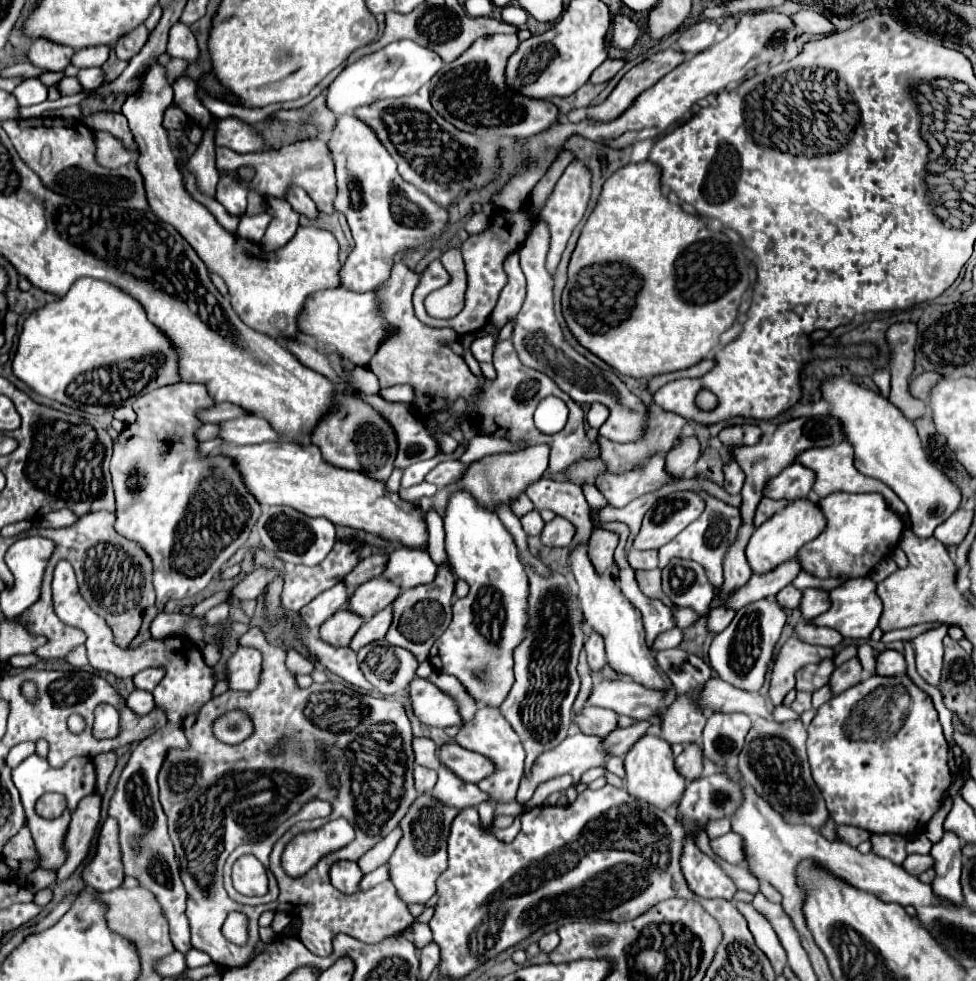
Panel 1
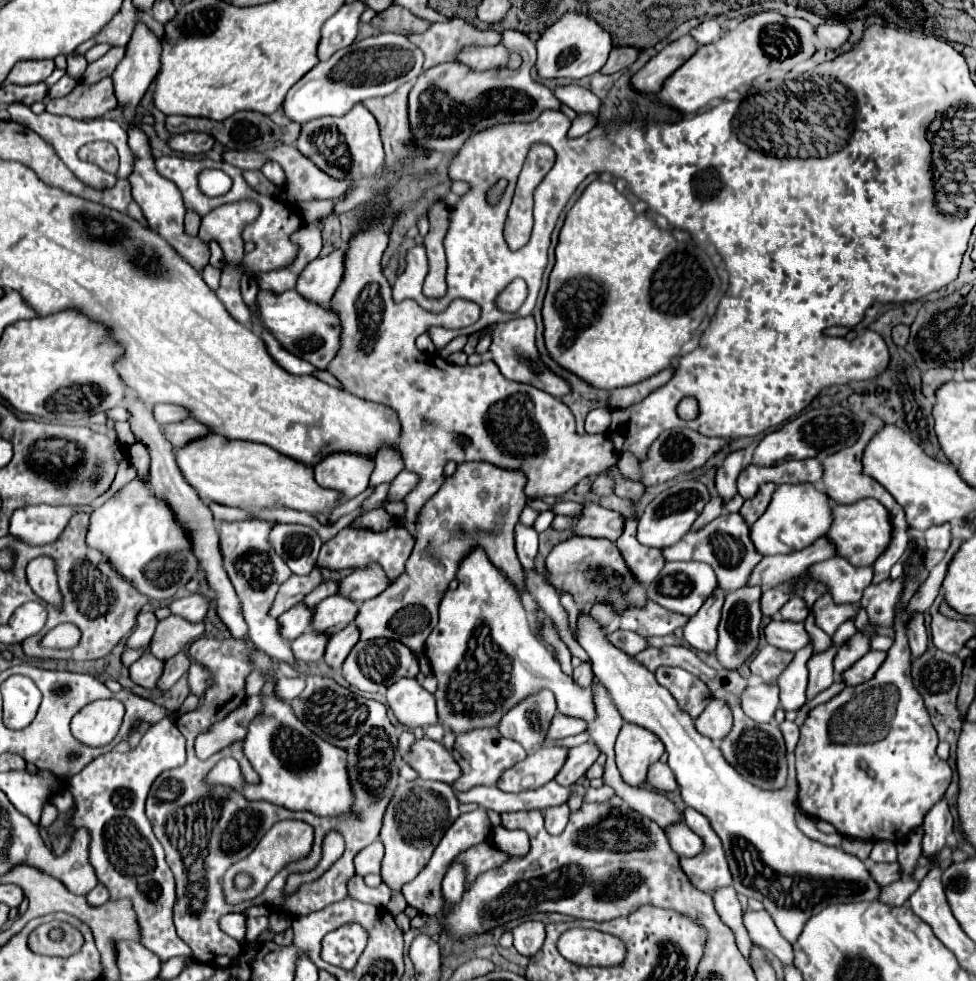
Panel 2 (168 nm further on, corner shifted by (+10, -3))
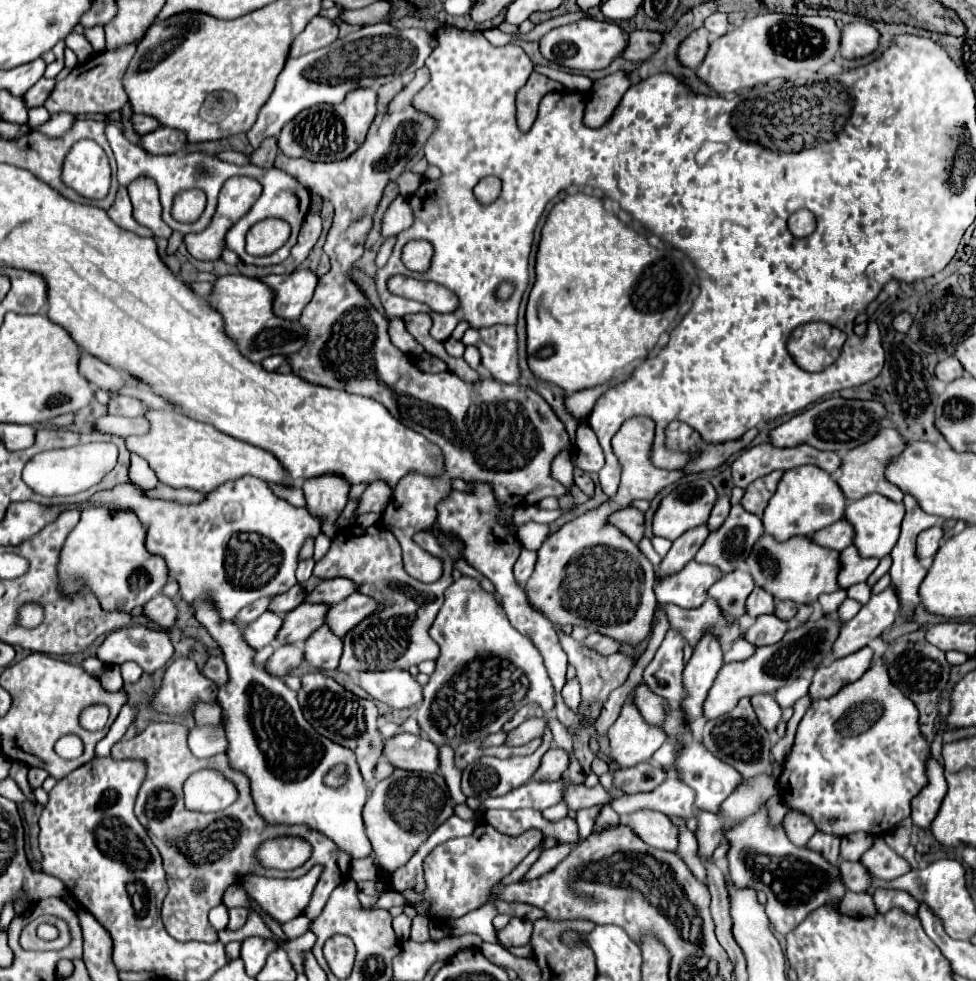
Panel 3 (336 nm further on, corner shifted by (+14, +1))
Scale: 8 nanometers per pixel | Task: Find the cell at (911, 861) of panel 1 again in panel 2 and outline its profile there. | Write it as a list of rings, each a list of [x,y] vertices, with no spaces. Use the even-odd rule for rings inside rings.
[[[866,862],[868,864],[868,870],[870,874],[874,876],[874,880],[880,884],[880,886],[888,886],[896,880],[902,878],[902,866],[898,862],[890,862],[890,864],[874,864],[874,862]]]

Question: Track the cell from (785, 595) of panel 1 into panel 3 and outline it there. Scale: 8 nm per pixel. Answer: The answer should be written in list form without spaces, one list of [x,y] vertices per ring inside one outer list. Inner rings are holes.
[[[754,588],[746,600],[746,614],[750,618],[762,616],[762,614],[772,614],[774,612],[774,598],[762,588]]]

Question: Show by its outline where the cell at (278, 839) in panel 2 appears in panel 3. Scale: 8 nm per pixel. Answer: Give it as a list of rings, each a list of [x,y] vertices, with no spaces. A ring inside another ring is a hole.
[[[278,838],[264,842],[258,850],[258,858],[262,866],[292,870],[296,866],[302,866],[310,858],[310,852],[310,844],[302,838]]]

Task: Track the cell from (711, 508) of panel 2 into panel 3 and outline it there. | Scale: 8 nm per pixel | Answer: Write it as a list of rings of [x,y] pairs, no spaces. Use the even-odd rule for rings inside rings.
[[[704,524],[704,526],[696,528],[696,530],[688,530],[688,532],[682,534],[680,538],[676,538],[674,544],[672,544],[672,548],[668,550],[668,554],[664,556],[664,560],[662,560],[660,566],[658,566],[656,580],[680,572],[690,560],[694,560],[696,552],[700,550],[700,546],[702,546],[704,540],[706,540],[706,536],[708,536],[708,528],[706,528],[706,524]]]

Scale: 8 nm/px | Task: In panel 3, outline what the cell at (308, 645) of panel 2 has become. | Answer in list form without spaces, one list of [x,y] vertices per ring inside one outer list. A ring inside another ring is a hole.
[[[288,644],[288,646],[278,646],[276,652],[266,660],[264,668],[268,668],[268,674],[272,674],[272,676],[284,678],[294,668],[298,668],[302,662],[304,662],[302,648]]]

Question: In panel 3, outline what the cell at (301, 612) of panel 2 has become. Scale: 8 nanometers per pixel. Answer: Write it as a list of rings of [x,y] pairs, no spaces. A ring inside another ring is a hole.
[[[264,612],[260,618],[250,622],[242,630],[242,636],[244,636],[244,640],[248,640],[248,646],[252,650],[260,650],[260,648],[264,648],[264,646],[274,642],[276,632],[280,630],[280,624],[282,624],[282,616],[280,614]]]

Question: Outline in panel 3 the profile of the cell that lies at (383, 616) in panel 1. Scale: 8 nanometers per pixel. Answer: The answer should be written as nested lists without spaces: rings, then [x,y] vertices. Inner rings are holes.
[[[320,626],[306,642],[304,642],[304,660],[318,670],[336,670],[342,656],[342,640],[328,630],[328,626]]]

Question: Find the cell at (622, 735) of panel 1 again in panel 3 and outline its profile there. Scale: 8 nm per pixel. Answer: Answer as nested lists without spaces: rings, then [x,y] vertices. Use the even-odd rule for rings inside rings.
[[[550,748],[540,760],[540,770],[536,770],[534,780],[560,780],[568,770],[568,754],[562,748]]]

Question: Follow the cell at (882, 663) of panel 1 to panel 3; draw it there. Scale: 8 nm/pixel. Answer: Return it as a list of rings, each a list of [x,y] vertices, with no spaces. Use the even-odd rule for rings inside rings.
[[[862,648],[850,656],[820,666],[810,684],[810,692],[808,692],[810,698],[820,700],[834,696],[842,686],[858,680],[870,668],[870,662],[872,662],[872,650]]]

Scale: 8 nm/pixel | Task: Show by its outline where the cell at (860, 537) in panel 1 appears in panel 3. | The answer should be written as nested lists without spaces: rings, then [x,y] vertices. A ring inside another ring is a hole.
[[[868,494],[862,500],[850,502],[846,508],[846,520],[854,526],[854,532],[856,532],[854,544],[860,552],[860,556],[884,558],[886,554],[890,554],[898,542],[902,518],[904,518],[904,504],[892,502],[890,498],[886,498],[882,494]]]

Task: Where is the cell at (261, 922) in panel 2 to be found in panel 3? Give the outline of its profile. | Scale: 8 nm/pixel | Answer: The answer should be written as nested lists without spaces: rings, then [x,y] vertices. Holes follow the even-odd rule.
[[[230,908],[230,922],[228,922],[228,930],[238,930],[244,926],[248,910],[246,908]]]

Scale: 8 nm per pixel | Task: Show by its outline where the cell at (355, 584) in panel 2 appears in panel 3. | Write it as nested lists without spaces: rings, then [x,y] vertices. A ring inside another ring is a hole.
[[[332,578],[332,580],[322,580],[304,602],[310,604],[336,604],[340,600],[344,600],[348,594],[356,592],[354,582],[350,582],[348,578]]]

